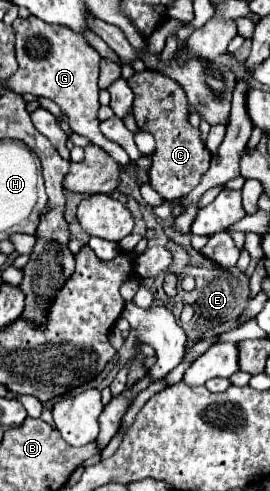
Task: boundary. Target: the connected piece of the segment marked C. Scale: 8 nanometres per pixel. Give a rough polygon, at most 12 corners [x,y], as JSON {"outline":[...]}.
{"outline":[[134,72],[134,118],[156,140],[150,184],[186,196],[210,166],[186,94]]}

